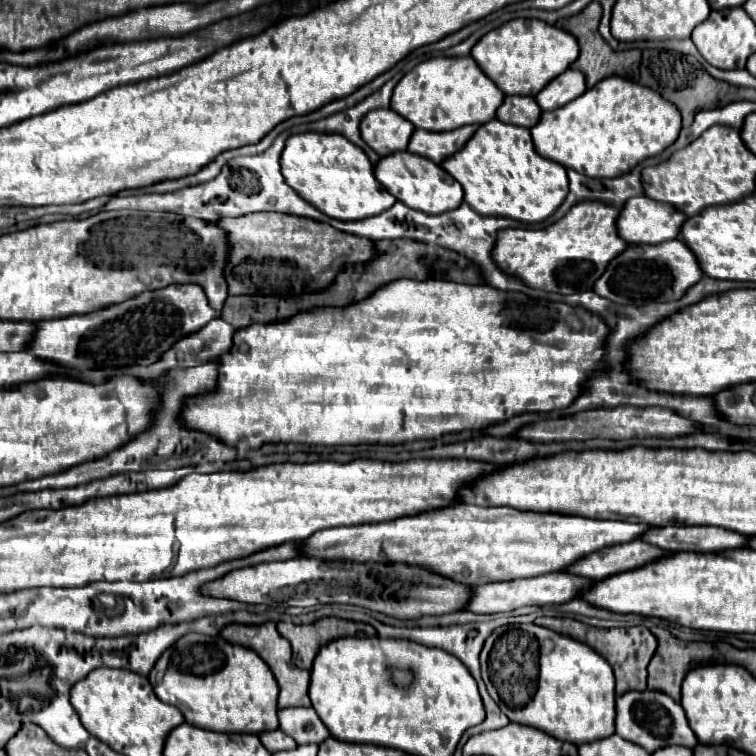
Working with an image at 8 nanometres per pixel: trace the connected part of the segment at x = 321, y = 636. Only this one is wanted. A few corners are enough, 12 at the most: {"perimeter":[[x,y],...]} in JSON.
{"perimeter":[[325,617],[277,623],[293,663],[311,669],[317,651],[339,637],[365,637],[365,623]]}

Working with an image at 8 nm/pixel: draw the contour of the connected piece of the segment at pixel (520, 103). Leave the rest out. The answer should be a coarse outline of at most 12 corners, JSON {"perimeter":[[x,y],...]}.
{"perimeter":[[505,97],[499,121],[527,129],[541,107],[533,97]]}

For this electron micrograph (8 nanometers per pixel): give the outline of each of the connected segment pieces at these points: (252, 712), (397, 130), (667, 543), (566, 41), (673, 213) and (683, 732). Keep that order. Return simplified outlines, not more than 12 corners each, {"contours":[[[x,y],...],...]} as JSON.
{"contours":[[[183,635],[149,673],[195,727],[279,727],[279,687],[251,649]],[[393,109],[361,119],[379,157],[405,151],[415,127]],[[655,527],[641,541],[667,551],[711,553],[745,547],[717,527]],[[513,19],[471,51],[505,95],[539,93],[571,67],[571,33]],[[633,197],[617,217],[627,243],[663,243],[685,221],[671,205]],[[661,691],[617,697],[617,735],[655,753],[699,743]]]}

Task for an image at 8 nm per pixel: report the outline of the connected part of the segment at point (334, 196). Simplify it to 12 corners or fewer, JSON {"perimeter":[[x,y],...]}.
{"perimeter":[[339,133],[291,135],[281,173],[327,217],[357,221],[397,201]]}

